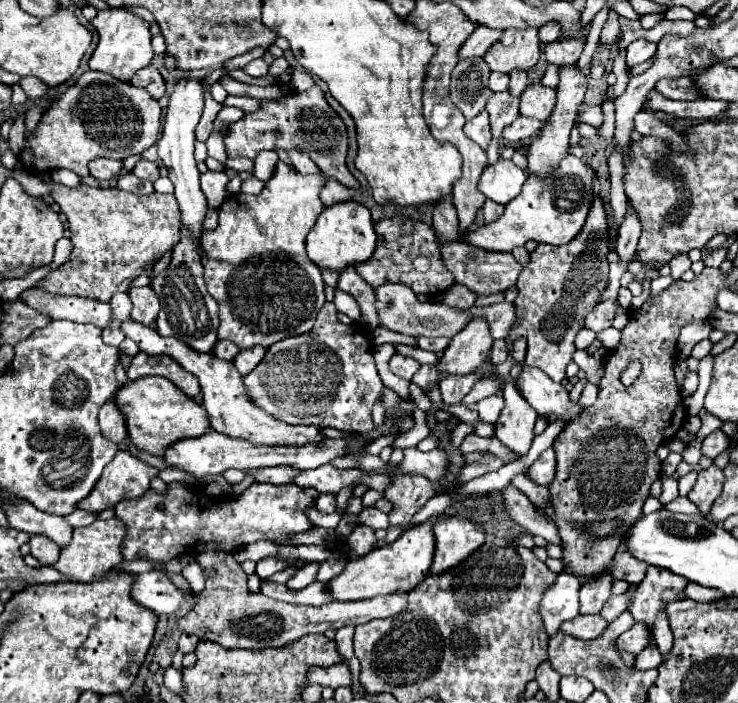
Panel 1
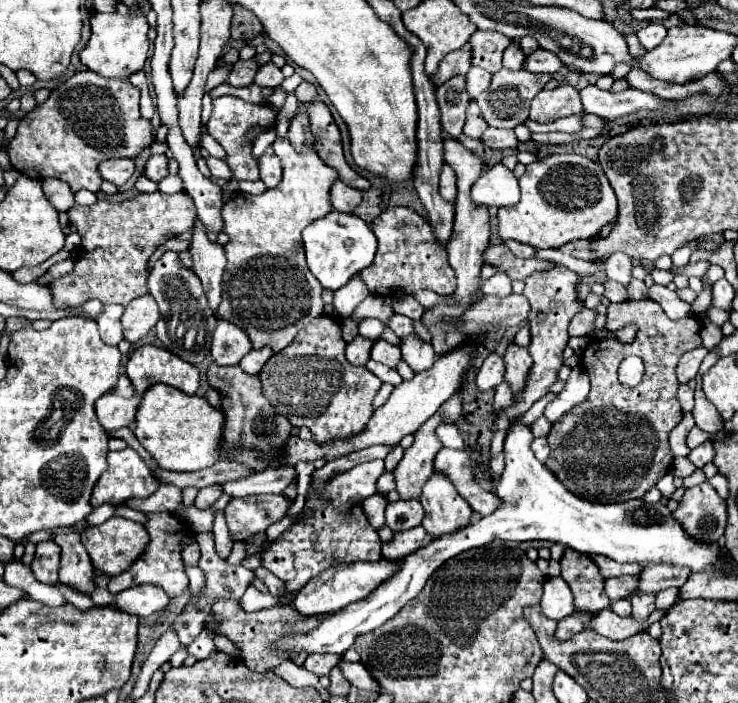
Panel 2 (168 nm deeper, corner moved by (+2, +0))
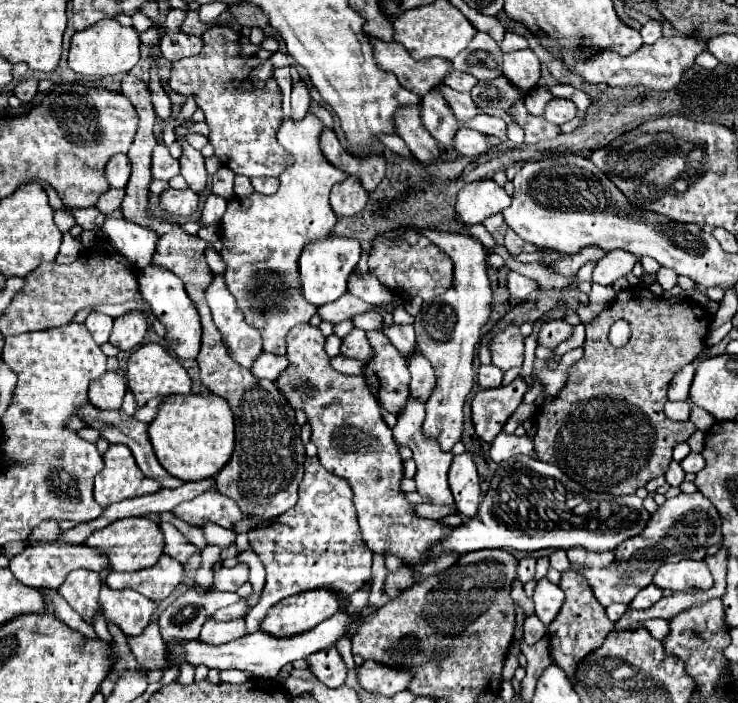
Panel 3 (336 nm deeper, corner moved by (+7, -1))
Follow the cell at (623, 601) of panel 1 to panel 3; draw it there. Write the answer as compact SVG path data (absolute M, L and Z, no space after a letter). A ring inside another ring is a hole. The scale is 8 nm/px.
M679 561L679 563L663 563L653 583L659 589L671 591L693 591L693 589L707 589L713 585L713 577L703 561Z

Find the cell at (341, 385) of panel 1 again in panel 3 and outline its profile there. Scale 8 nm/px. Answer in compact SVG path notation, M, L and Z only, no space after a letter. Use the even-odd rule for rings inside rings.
M301 323L287 333L287 361L289 365L275 379L275 385L293 411L307 413L311 425L311 441L319 449L317 457L321 465L349 481L355 495L355 507L365 545L373 553L393 553L399 559L417 563L419 577L433 575L433 571L451 567L457 561L457 555L441 555L437 561L423 563L425 551L431 547L431 543L443 539L447 529L437 525L437 521L415 517L411 503L403 499L399 489L399 481L403 479L399 447L393 443L391 429L383 421L377 399L373 399L365 377L339 375L329 365L331 359L325 353L323 333L311 323Z

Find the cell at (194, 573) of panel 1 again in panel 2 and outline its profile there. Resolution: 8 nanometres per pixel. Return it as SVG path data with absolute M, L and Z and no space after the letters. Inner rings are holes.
M197 542L185 546L181 556L185 565L197 566L200 559L200 549Z

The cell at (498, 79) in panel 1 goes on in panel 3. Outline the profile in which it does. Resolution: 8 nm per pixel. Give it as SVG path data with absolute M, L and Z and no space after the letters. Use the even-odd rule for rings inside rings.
M453 69L447 77L445 77L445 85L455 89L455 91L471 91L477 83L477 77L469 75L469 73L461 73L457 69Z

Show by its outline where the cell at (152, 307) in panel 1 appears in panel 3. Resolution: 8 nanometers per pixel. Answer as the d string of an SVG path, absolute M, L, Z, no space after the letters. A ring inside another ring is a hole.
M129 311L115 319L109 343L119 347L121 351L133 351L133 347L141 345L147 329L149 329L149 317L139 311Z

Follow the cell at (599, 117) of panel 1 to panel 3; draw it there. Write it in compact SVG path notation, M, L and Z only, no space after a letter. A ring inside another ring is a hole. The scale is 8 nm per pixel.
M553 97L553 99L547 103L543 117L545 117L549 123L553 123L553 125L563 125L563 123L571 121L577 113L579 113L577 107L575 107L569 99Z

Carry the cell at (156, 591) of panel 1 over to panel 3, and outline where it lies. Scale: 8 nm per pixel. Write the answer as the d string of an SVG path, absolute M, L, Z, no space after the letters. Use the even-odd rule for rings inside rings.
M101 587L99 601L105 619L119 625L125 635L141 635L157 609L155 601L137 591L111 591L109 587Z

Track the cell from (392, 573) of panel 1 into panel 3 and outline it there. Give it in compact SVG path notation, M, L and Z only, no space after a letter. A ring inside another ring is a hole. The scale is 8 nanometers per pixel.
M311 589L301 595L291 595L289 599L283 599L281 603L273 605L269 609L269 615L261 623L261 629L265 629L265 633L271 633L271 635L297 635L297 633L309 631L309 627L315 627L317 623L329 619L339 609L341 609L341 597L335 591Z

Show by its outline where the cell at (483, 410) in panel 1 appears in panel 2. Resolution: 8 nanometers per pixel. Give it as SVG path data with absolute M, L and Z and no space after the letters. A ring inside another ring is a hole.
M506 382L496 386L496 396L494 396L494 412L504 410L506 406L512 406L512 390Z

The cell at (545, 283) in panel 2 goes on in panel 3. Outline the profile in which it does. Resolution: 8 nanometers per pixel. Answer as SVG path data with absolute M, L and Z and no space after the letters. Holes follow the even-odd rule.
M517 377L513 383L505 387L479 391L471 403L477 435L483 441L491 443L497 437L497 433L503 429L507 419L523 403L525 393L527 393L525 377Z

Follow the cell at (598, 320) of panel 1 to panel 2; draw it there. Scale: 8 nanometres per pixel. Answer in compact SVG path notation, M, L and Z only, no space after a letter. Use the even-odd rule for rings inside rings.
M580 310L572 322L570 322L570 336L588 336L594 328L594 318L596 318L596 312L594 310Z

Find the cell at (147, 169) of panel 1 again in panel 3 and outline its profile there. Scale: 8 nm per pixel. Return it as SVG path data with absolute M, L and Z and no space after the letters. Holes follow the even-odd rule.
M157 145L153 151L151 175L153 179L161 179L161 181L169 181L171 177L179 175L179 161L169 155L165 145Z

